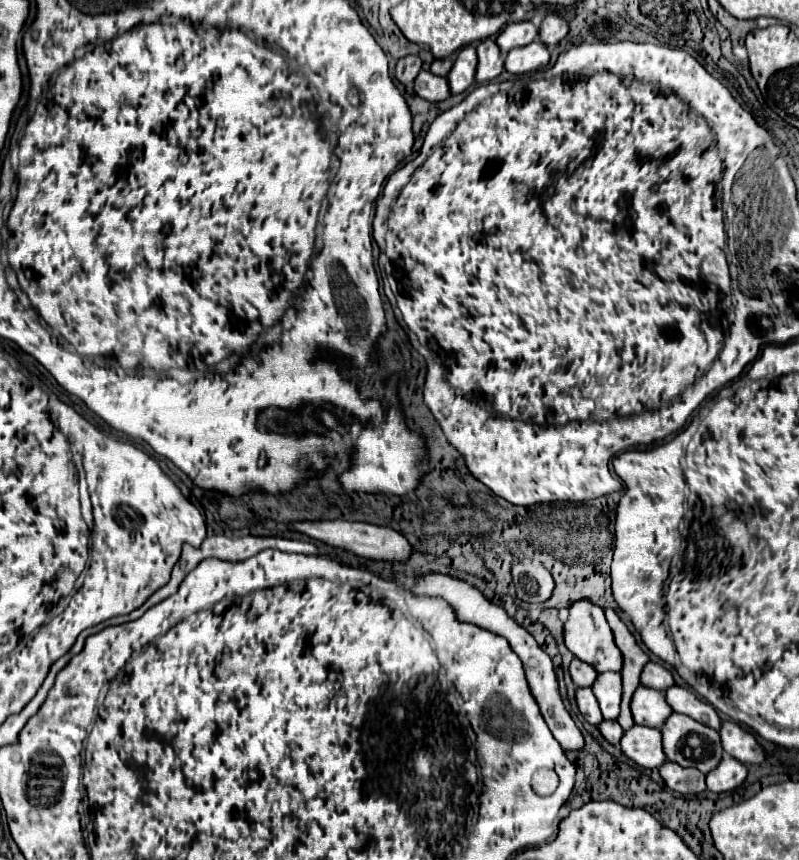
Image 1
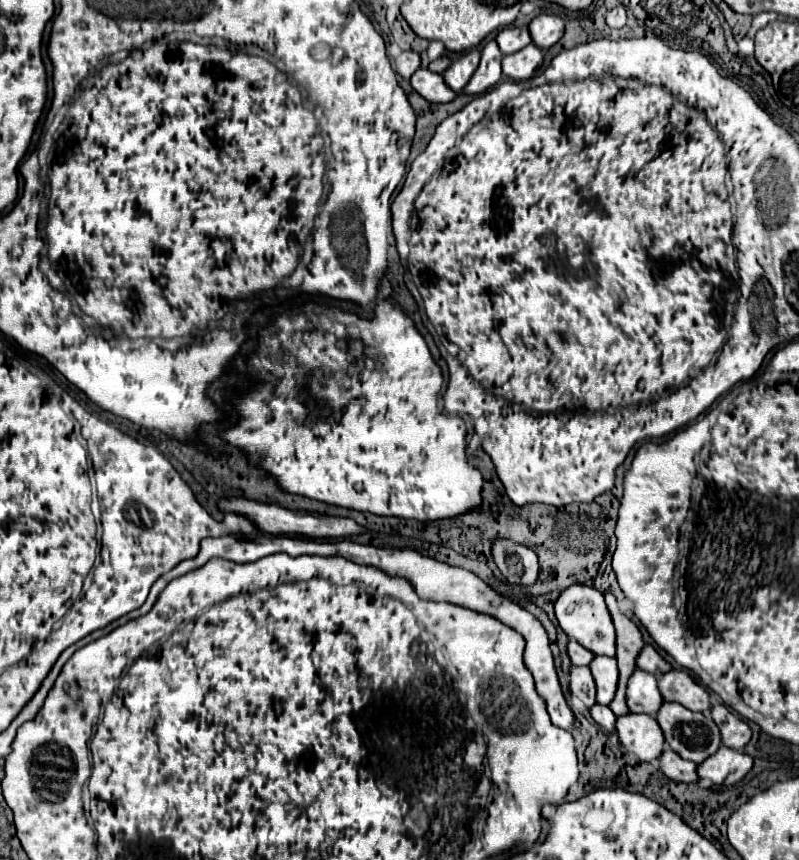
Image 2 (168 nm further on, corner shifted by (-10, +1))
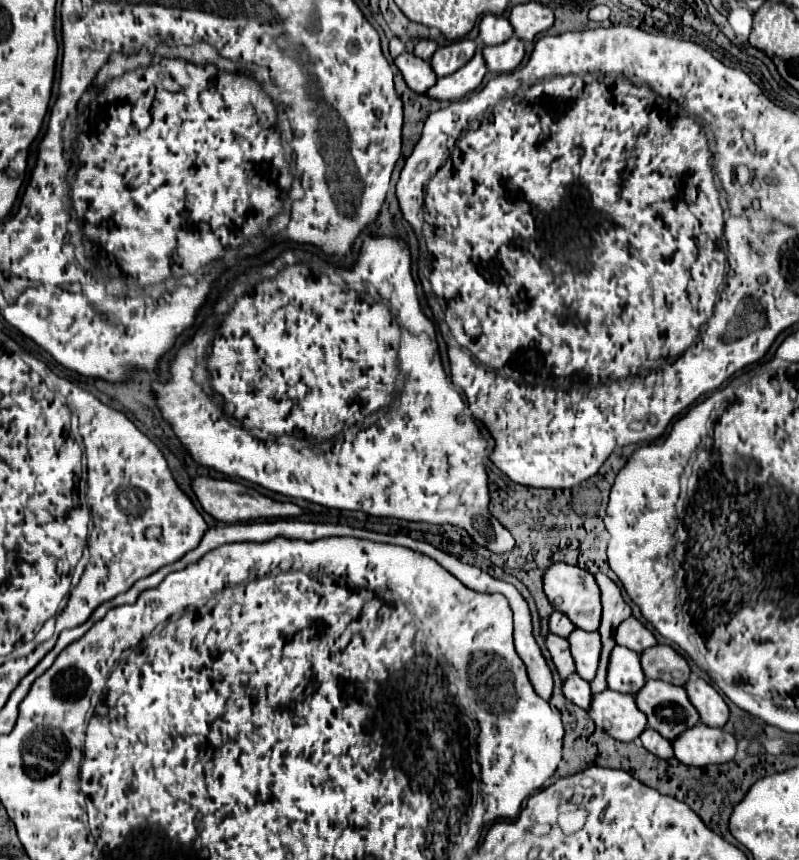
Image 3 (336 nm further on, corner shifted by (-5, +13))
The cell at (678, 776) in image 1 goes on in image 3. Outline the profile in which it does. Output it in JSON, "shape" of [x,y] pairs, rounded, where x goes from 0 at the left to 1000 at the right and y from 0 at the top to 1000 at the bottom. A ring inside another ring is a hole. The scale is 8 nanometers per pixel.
{"shape":[[[809,847],[801,856],[806,870],[816,877],[824,877],[824,881],[841,881],[844,879],[844,872],[839,870],[839,863],[834,858],[829,858],[821,849],[814,849]]]}

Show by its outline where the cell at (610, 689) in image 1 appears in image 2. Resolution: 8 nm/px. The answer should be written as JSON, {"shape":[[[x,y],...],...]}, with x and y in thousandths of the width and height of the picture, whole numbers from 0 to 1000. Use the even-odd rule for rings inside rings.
{"shape":[[[745,763],[737,772],[737,779],[745,788],[745,798],[747,798],[747,816],[750,819],[762,819],[767,807],[770,807],[770,793],[772,793],[772,774],[770,774],[770,765],[762,763]]]}

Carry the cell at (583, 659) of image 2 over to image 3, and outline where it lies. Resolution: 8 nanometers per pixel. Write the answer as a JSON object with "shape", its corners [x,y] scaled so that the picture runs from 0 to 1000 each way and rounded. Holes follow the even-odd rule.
{"shape":[[[693,709],[691,716],[688,716],[688,735],[698,737],[703,742],[711,742],[713,733],[718,733],[718,726],[711,721],[711,716],[698,712],[698,709]]]}

